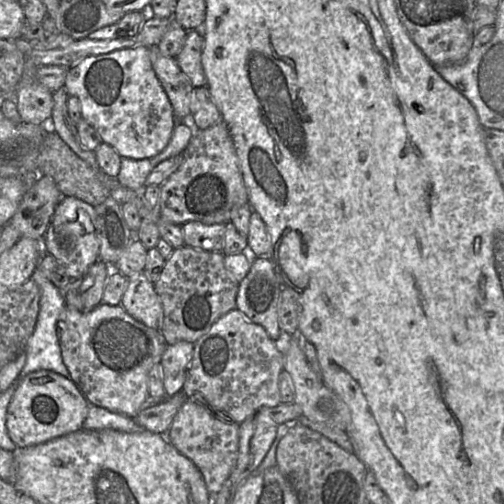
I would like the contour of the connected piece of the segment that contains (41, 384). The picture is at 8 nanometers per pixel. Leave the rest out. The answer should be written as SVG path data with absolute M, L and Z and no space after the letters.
M37 370L27 374L15 390L7 408L6 429L17 447L28 447L83 428L87 414L88 402L71 379Z

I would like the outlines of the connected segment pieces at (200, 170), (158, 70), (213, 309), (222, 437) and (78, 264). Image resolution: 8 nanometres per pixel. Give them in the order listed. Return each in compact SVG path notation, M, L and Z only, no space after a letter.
M224 121L204 130L194 130L181 154L180 166L161 185L159 212L165 220L180 226L190 221L226 224L233 209L249 204L240 162Z
M149 47L153 70L172 105L174 116L179 121L192 118L193 86L173 57L162 55L156 47Z
M183 245L175 248L166 260L154 288L163 307L160 331L167 345L181 341L195 344L219 318L237 309L239 283L226 270L224 257L223 252Z
M187 399L168 428L166 438L179 453L198 468L209 493L213 497L218 494L237 459L239 425L223 421L202 404Z
M62 196L45 233L42 246L43 252L55 257L72 280L80 278L91 265L99 260L94 207L81 199Z

